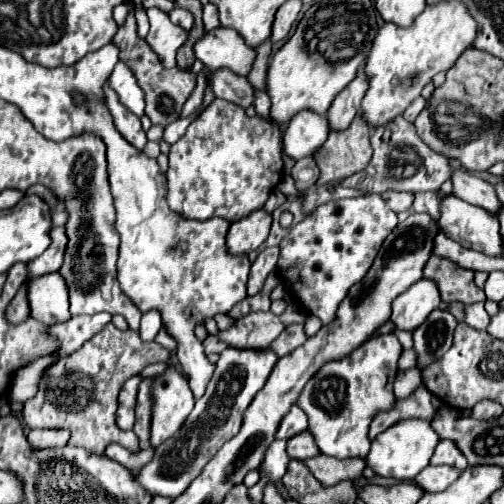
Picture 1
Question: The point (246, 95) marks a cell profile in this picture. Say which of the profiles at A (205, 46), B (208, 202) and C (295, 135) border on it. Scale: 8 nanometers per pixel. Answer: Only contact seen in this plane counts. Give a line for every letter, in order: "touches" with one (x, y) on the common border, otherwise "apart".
A: touches (228, 69)
B: touches (231, 103)
C: apart

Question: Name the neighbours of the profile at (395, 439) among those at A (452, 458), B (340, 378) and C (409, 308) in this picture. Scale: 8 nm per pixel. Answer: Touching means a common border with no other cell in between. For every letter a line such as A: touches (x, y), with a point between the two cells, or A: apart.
A: touches (433, 452)
B: touches (369, 449)
C: apart

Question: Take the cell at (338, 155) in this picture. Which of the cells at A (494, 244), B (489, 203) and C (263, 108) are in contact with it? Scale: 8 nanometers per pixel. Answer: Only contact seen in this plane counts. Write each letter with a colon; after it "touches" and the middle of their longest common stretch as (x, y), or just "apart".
A: apart
B: apart
C: apart

